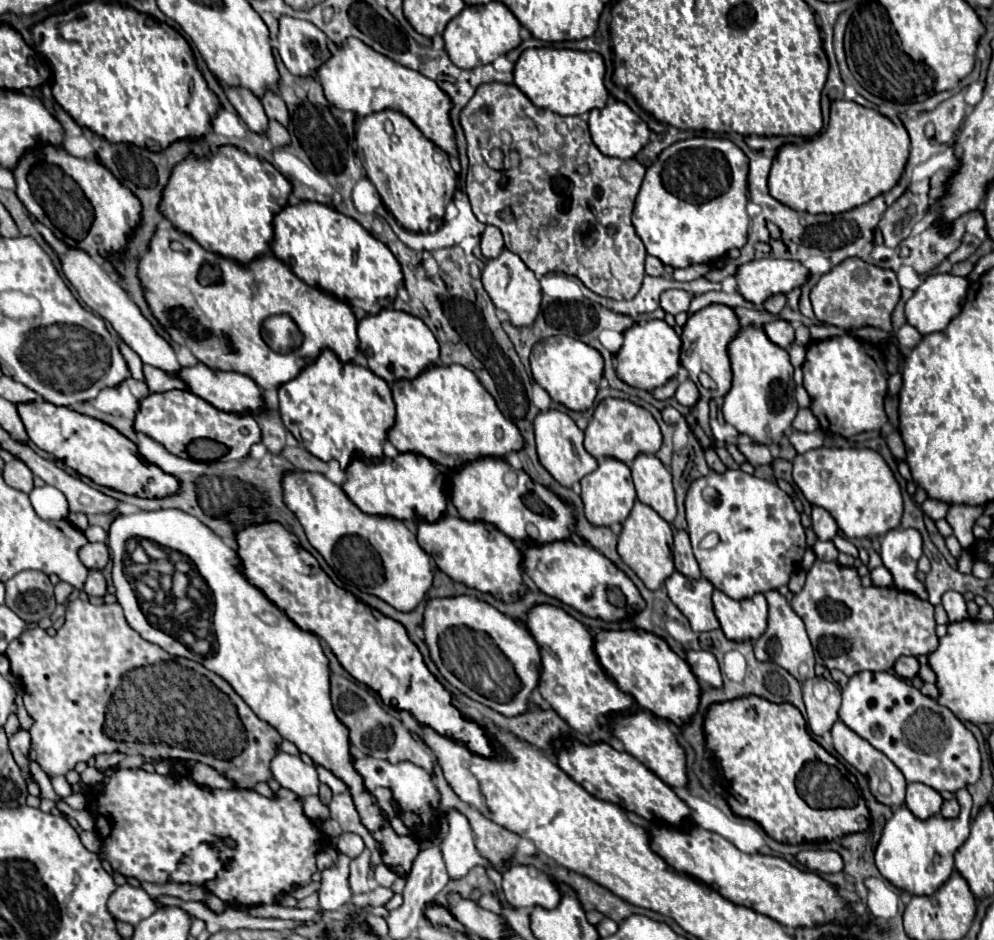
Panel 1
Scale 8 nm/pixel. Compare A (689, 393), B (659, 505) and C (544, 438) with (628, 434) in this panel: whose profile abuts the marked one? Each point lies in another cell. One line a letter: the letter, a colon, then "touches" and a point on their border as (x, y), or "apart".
A: apart
B: touches (639, 454)
C: touches (586, 449)

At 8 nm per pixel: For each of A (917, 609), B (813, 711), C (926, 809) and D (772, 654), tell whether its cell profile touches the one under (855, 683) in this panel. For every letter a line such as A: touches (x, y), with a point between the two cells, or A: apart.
A: touches (868, 670)
B: touches (840, 704)
C: touches (925, 785)
D: apart

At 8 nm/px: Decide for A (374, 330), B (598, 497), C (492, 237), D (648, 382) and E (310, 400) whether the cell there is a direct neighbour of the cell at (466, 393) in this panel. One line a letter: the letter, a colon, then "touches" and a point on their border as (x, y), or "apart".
A: touches (416, 377)
B: apart
C: apart
D: apart
E: touches (394, 411)

